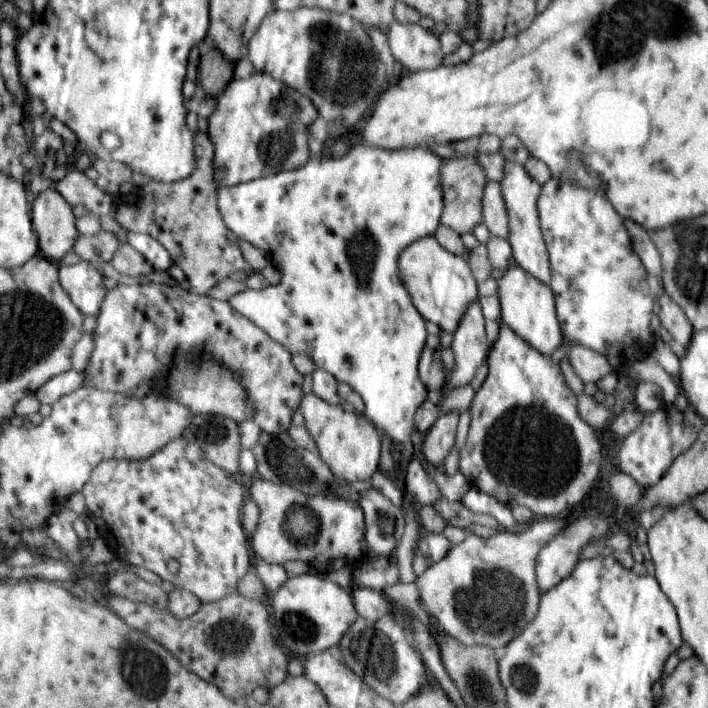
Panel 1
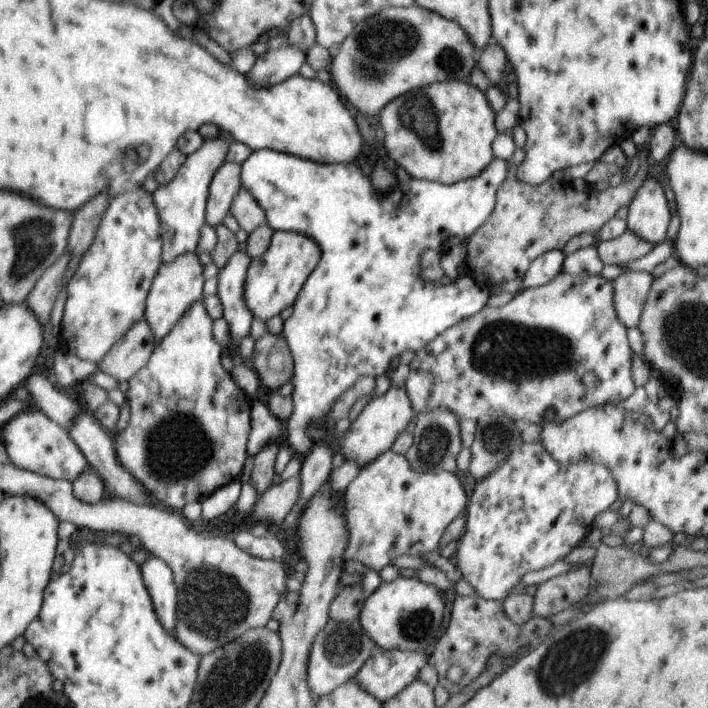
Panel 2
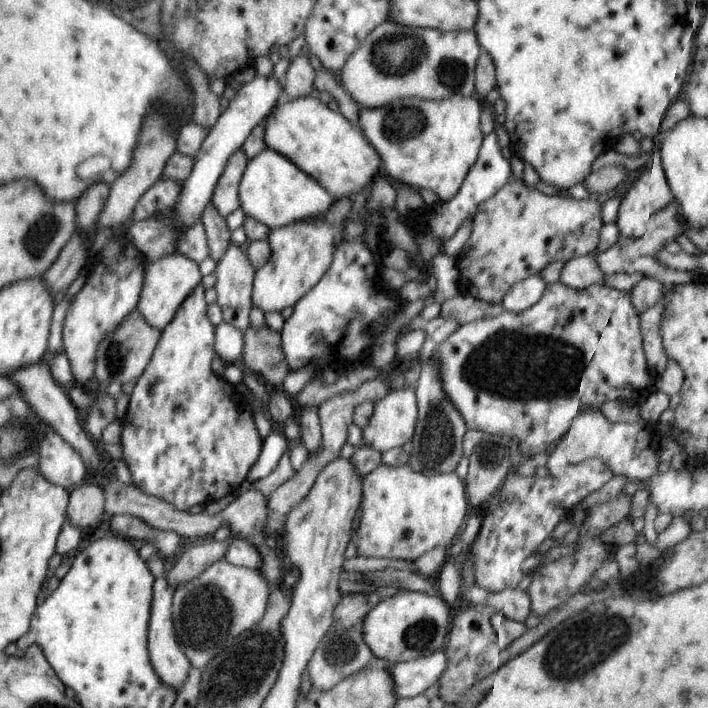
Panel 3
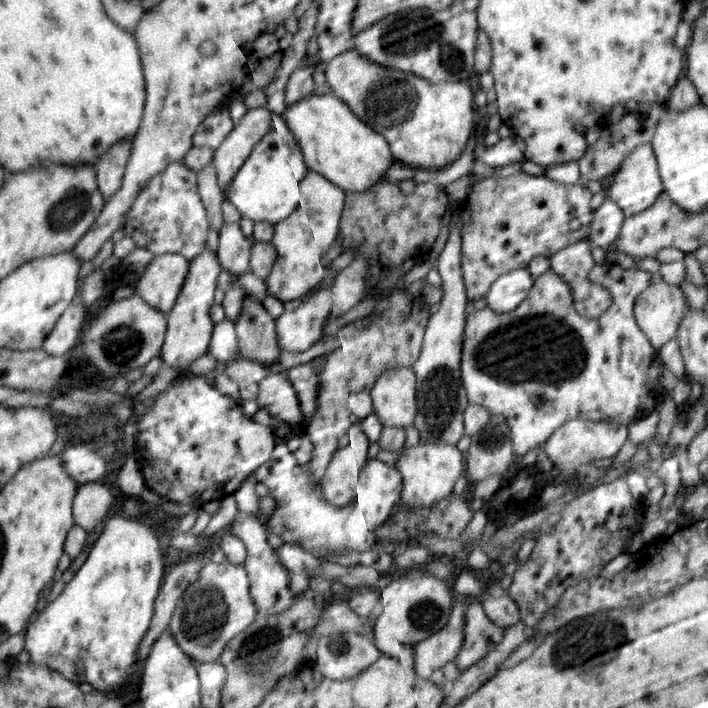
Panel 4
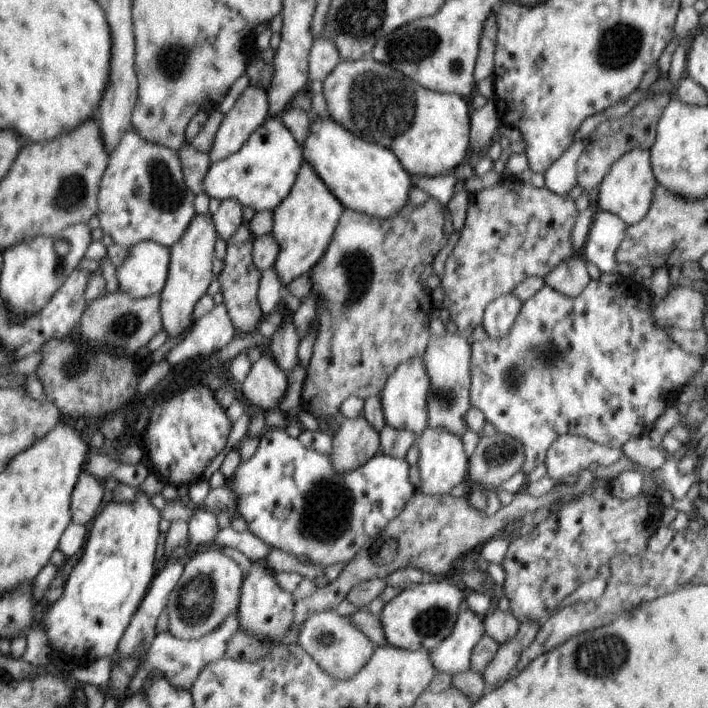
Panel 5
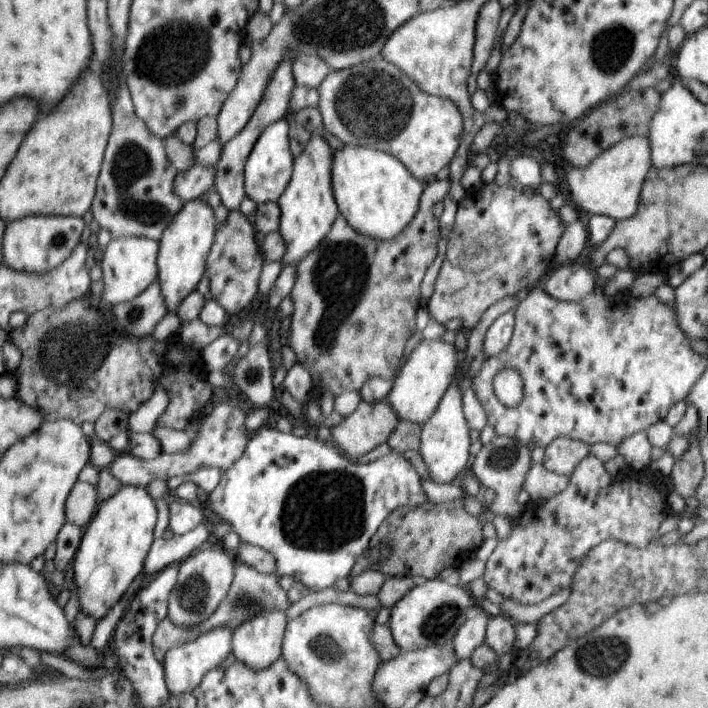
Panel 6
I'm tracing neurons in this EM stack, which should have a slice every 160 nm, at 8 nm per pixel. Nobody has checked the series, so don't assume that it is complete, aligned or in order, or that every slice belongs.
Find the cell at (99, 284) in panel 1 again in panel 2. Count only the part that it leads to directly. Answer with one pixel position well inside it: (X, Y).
(631, 290)

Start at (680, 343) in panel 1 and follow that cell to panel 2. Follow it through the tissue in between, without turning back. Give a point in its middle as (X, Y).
(41, 300)

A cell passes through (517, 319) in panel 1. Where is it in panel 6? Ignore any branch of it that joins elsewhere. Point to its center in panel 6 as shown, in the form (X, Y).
(130, 265)

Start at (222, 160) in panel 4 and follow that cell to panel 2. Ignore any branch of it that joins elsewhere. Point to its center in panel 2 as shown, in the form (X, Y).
(225, 186)

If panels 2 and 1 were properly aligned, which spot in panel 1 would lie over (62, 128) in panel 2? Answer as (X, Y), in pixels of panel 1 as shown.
(645, 128)

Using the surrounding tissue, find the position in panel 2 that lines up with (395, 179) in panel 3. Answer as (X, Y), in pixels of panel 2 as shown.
(398, 169)

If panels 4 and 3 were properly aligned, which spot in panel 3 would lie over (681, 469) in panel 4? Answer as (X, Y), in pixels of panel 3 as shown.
(687, 468)

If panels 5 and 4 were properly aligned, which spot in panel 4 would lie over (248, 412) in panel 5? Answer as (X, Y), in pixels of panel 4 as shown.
(251, 421)

